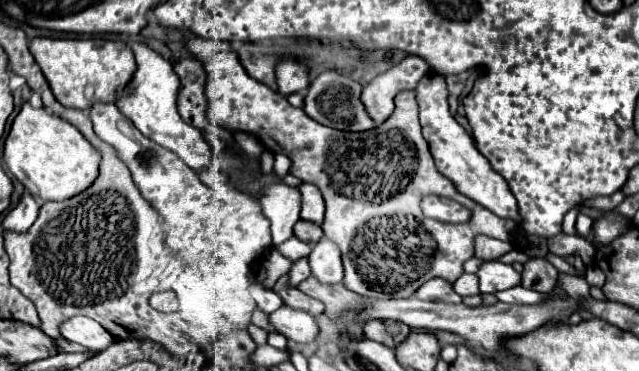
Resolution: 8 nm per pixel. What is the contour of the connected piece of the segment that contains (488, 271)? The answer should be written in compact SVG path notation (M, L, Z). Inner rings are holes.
M498 261L484 263L476 275L480 279L480 293L496 293L522 283L522 275L512 265Z

